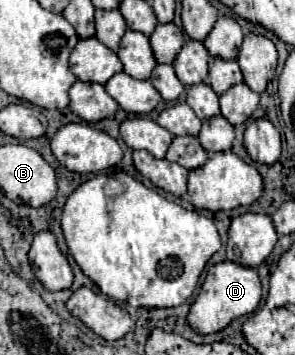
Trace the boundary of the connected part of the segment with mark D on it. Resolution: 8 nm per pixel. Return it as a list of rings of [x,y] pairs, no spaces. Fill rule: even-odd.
[[[229,260],[219,262],[215,266],[211,266],[205,276],[201,292],[189,310],[189,324],[199,334],[217,332],[217,330],[225,328],[231,320],[251,314],[257,308],[259,300],[261,300],[261,280],[259,280],[259,274],[255,268],[241,266],[241,264],[235,264]]]

